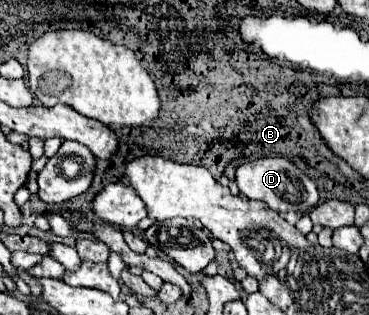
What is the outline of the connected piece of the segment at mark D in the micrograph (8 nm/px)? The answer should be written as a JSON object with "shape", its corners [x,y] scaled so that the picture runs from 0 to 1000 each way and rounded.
{"shape":[[[715,498],[650,524],[640,537],[640,581],[661,625],[715,638],[732,663],[753,676],[775,676],[775,670],[835,676],[835,663],[856,657],[867,638],[856,581],[824,543],[813,543],[791,511],[770,498]]]}

